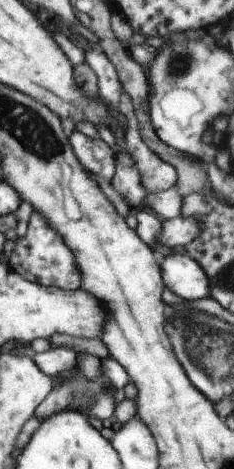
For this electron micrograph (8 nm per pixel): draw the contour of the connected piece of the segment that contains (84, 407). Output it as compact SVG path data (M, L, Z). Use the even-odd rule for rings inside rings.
M79 368L73 376L65 377L69 382L58 385L48 395L44 403L40 405L36 418L40 421L48 419L56 413L62 413L66 409L82 411L88 419L96 417L100 420L114 420L116 406L116 395L106 375L101 374L95 381L90 381Z

